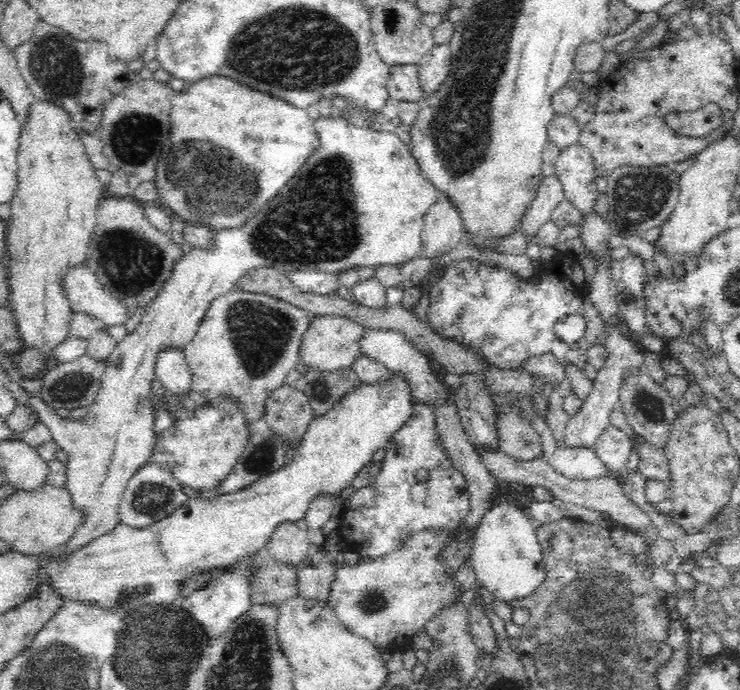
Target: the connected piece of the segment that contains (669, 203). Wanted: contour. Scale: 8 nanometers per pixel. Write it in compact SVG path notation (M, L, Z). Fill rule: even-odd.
M671 165L646 168L618 168L607 178L606 199L609 215L606 218L611 233L626 239L634 234L641 236L650 228L661 227L677 206L680 179Z

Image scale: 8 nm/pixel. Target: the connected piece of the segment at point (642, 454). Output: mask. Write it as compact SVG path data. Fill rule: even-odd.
M636 434L636 444L638 457L640 457L639 473L647 479L657 478L667 483L669 464L664 447L658 448L650 444L650 442L639 434Z

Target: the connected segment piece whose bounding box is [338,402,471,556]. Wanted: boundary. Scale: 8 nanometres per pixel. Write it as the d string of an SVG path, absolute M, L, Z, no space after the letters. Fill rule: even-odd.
M420 404L415 408L416 414L406 426L400 428L398 434L387 446L385 459L382 460L382 468L375 482L363 489L358 489L350 496L349 507L342 514L339 522L338 534L346 542L347 550L359 552L366 556L382 556L392 552L394 548L400 548L412 532L418 532L422 528L457 528L463 518L469 513L468 483L458 470L454 470L450 459L436 441L434 435L435 412L428 406ZM425 468L429 472L426 482L416 479L416 472Z

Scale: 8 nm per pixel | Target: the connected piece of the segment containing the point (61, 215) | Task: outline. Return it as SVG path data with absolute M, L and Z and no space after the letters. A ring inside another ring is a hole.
M36 97L28 106L19 142L20 190L10 203L12 212L7 228L7 254L11 259L8 282L22 347L37 344L45 350L46 355L54 344L62 342L64 336L68 335L66 326L72 311L68 303L64 302L64 295L58 285L61 269L66 265L85 263L88 242L96 228L97 211L105 197L105 186L98 181L96 166L88 157L88 150L84 145L86 135L76 129L71 112L58 100L52 97Z

